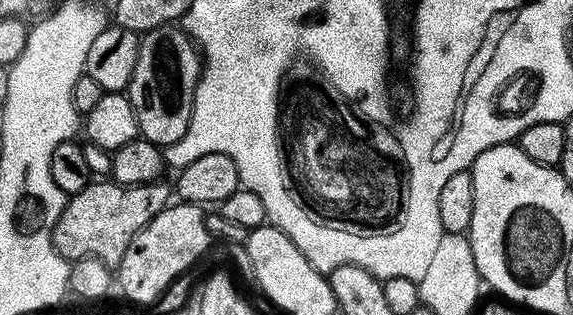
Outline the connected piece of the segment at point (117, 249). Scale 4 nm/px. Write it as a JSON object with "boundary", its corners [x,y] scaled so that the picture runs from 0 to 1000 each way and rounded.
{"boundary":[[[197,568],[159,571],[145,603],[117,635],[94,724],[98,797],[124,835],[143,816],[166,816],[183,841],[206,844],[232,752],[298,648],[298,590],[295,600],[283,584],[281,571],[250,587],[206,587]]]}

